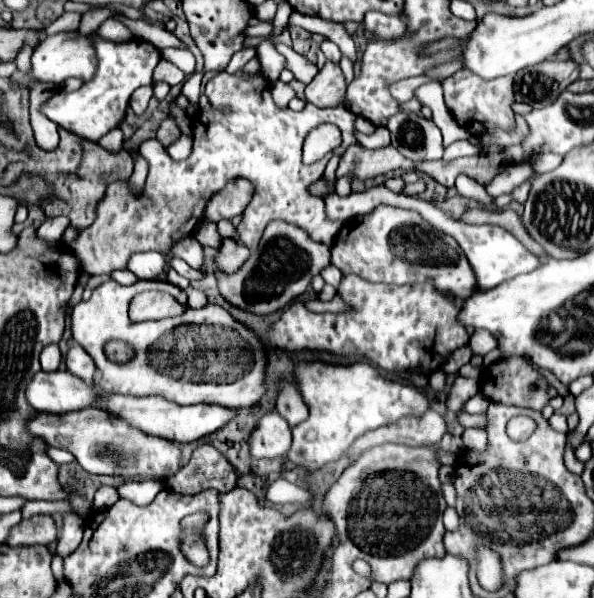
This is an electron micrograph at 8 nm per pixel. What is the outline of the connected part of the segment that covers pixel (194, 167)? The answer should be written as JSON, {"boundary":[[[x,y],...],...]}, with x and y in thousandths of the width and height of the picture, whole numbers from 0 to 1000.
{"boundary":[[[367,122],[347,139],[343,156],[354,169],[354,182],[337,186],[333,206],[343,209],[343,226],[327,229],[323,259],[310,269],[293,269],[266,232],[242,236],[236,242],[236,259],[253,276],[246,309],[226,323],[215,303],[185,306],[175,333],[162,346],[158,373],[114,406],[114,420],[135,436],[135,446],[145,457],[189,457],[192,450],[212,446],[219,426],[239,420],[286,426],[293,410],[313,393],[323,393],[343,366],[343,346],[354,326],[374,319],[384,303],[401,296],[411,296],[428,309],[424,336],[414,346],[414,366],[404,373],[404,400],[418,416],[434,413],[448,376],[461,366],[512,383],[532,406],[562,406],[579,370],[559,370],[549,360],[545,333],[519,323],[519,309],[542,296],[556,259],[529,276],[512,276],[508,239],[529,212],[559,206],[576,219],[579,239],[572,249],[559,253],[557,261],[576,261],[593,239],[599,239],[593,226],[599,196],[589,186],[579,186],[579,176],[535,182],[522,172],[522,182],[508,182],[505,189],[468,182],[455,159],[455,139],[441,122]]]}

